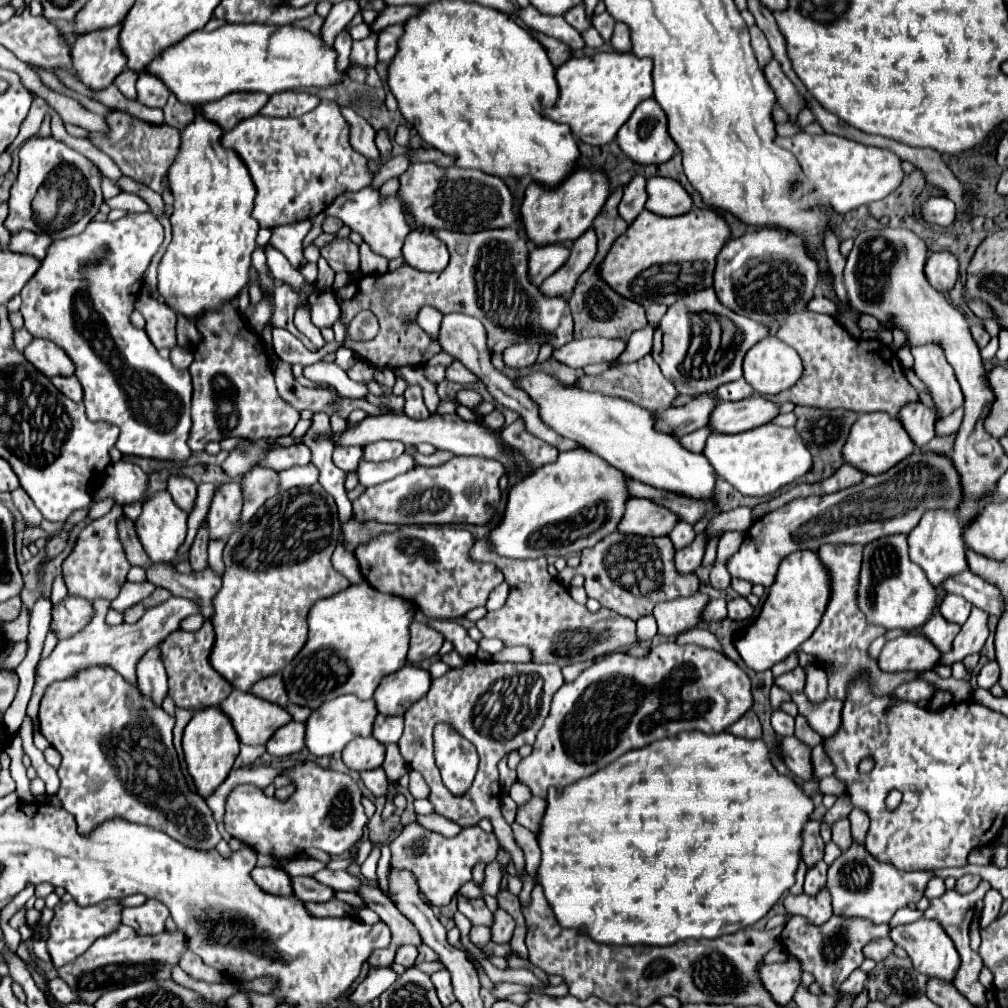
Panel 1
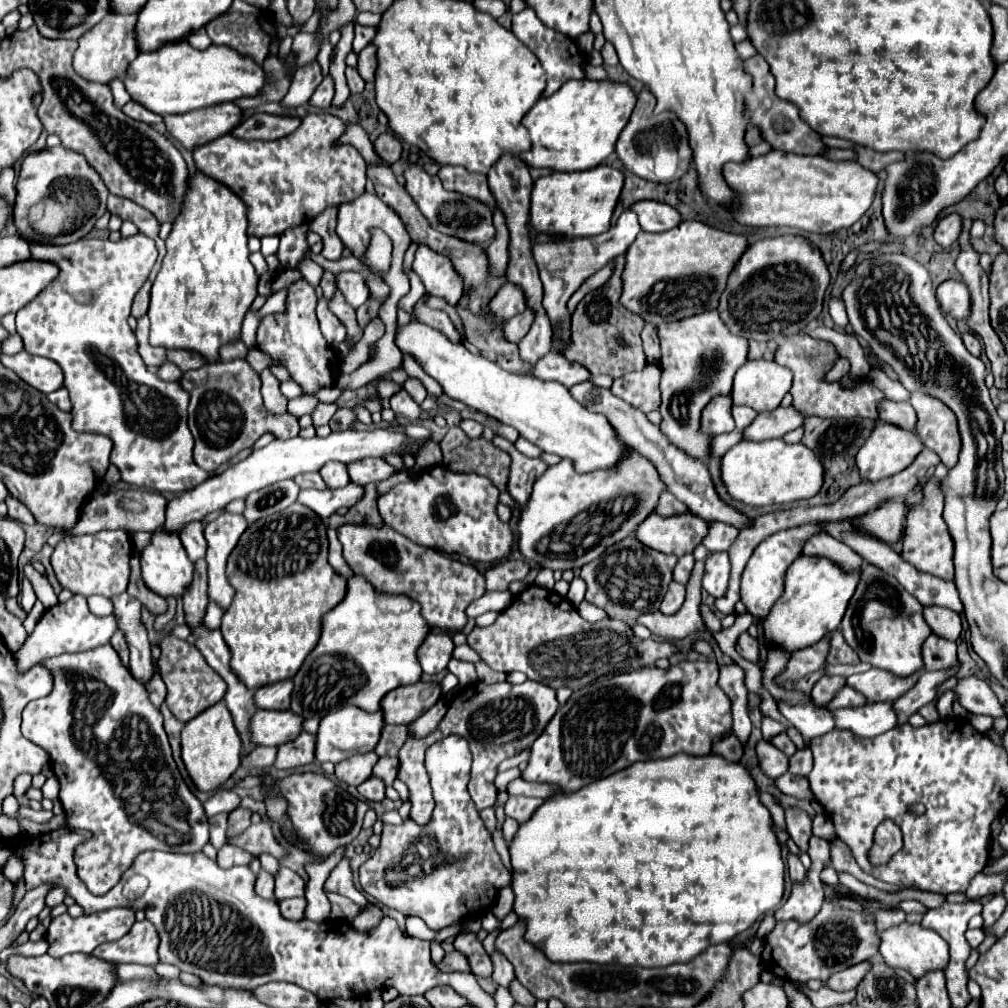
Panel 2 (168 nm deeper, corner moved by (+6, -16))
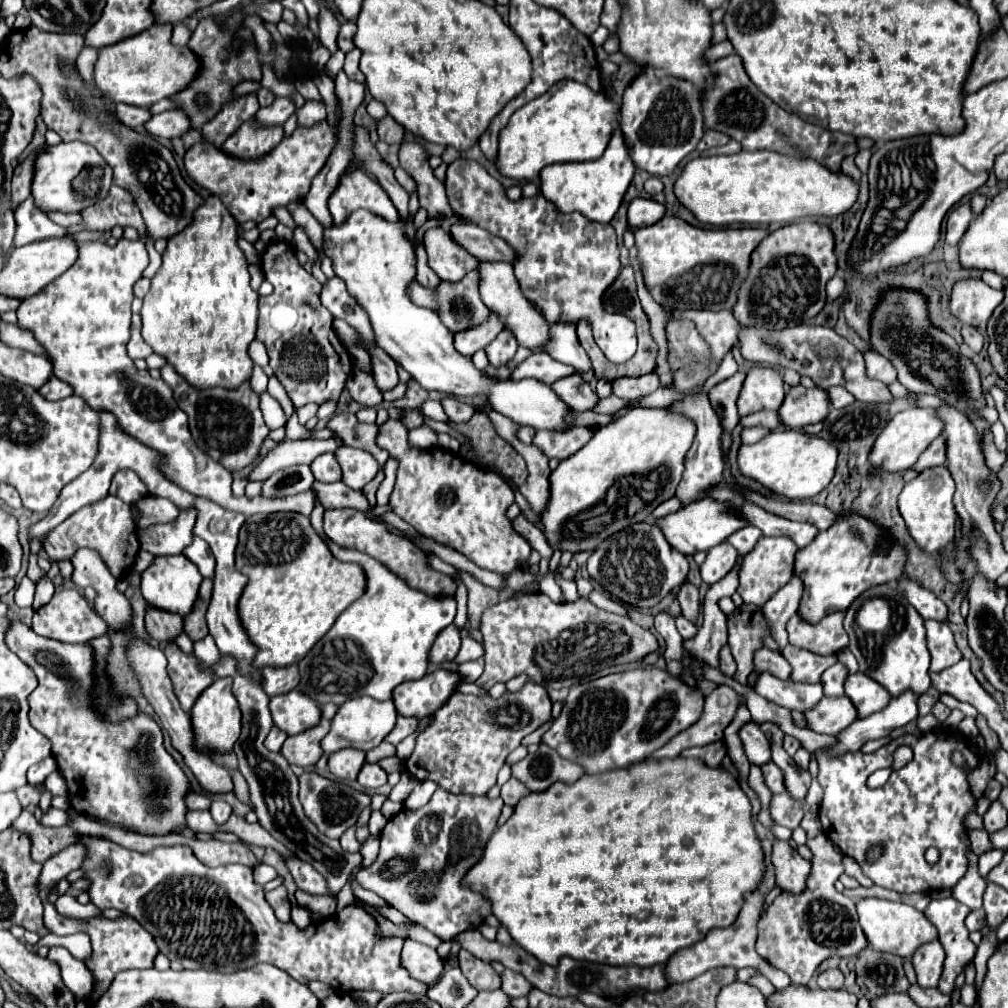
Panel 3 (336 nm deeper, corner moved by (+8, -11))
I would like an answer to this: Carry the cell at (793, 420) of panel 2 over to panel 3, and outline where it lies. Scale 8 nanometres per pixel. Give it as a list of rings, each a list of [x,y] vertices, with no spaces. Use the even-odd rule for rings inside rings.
[[[803,385],[791,387],[779,407],[781,423],[789,429],[801,429],[809,423],[819,423],[829,411],[829,399],[823,389],[805,389]]]

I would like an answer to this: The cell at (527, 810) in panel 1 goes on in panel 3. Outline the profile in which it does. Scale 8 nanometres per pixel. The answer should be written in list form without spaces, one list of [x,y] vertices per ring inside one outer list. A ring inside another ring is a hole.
[[[513,777],[501,787],[501,799],[509,807],[515,807],[525,795],[529,795],[529,789],[523,783],[519,783],[517,779],[513,779]]]

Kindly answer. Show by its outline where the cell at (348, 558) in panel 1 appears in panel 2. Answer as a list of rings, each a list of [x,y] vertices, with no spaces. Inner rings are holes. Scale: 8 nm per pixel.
[[[327,526],[327,538],[329,538],[329,564],[333,566],[333,570],[337,570],[341,576],[351,578],[351,568],[345,562],[345,558],[341,556],[341,544],[337,540],[337,532],[333,528]]]

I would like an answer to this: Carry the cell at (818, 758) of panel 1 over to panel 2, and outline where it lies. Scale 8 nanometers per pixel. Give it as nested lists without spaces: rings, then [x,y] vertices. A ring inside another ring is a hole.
[[[785,772],[783,776],[779,776],[775,780],[775,786],[787,794],[787,796],[793,796],[793,798],[801,798],[801,800],[813,800],[813,792],[809,788],[809,780],[803,780],[803,778],[795,778],[793,774]]]

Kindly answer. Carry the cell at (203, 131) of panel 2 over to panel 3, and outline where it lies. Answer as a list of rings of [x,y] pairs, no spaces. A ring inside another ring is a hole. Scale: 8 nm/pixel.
[[[163,111],[159,115],[153,115],[149,123],[145,123],[147,133],[155,137],[183,137],[191,129],[191,119],[181,111]]]

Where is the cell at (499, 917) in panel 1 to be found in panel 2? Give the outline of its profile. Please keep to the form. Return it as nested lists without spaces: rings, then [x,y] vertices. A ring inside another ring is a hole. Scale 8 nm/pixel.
[[[495,952],[495,954],[491,956],[491,960],[493,960],[493,968],[495,968],[495,970],[493,970],[493,980],[495,980],[499,986],[509,988],[511,980],[515,978],[511,962],[509,962],[507,958],[503,958],[503,956],[499,956],[499,952]]]

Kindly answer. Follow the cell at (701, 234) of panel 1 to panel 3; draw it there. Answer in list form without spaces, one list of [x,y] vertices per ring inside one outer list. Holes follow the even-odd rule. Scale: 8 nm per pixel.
[[[663,217],[659,223],[637,229],[635,231],[635,245],[637,257],[641,261],[641,273],[651,293],[653,301],[671,311],[683,309],[709,309],[721,311],[731,309],[737,299],[737,289],[743,283],[749,267],[749,255],[759,245],[759,241],[767,235],[767,231],[759,227],[743,227],[743,229],[701,229],[693,227],[679,217]]]

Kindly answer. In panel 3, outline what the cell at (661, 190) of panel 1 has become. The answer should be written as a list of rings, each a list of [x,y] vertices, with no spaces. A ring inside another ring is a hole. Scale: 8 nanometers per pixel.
[[[633,199],[629,203],[629,211],[627,211],[627,219],[629,219],[629,225],[635,227],[635,229],[641,229],[641,227],[649,227],[649,225],[655,225],[659,219],[663,219],[665,215],[665,205],[653,201],[653,199]]]

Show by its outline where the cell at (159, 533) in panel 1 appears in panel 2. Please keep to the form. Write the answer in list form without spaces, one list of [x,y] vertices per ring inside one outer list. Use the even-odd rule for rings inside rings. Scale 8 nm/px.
[[[159,528],[159,532],[153,532],[151,544],[141,554],[141,570],[143,570],[143,582],[147,588],[151,588],[151,592],[163,598],[169,598],[169,596],[181,598],[193,582],[195,566],[189,560],[179,536],[167,536],[163,534],[163,528]]]

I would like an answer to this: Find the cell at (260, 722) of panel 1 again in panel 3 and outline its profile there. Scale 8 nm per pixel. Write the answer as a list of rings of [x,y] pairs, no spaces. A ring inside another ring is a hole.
[[[297,689],[285,695],[271,697],[269,711],[273,723],[281,727],[281,731],[285,731],[287,735],[303,733],[305,729],[315,727],[321,719],[321,709],[317,707],[317,703]]]

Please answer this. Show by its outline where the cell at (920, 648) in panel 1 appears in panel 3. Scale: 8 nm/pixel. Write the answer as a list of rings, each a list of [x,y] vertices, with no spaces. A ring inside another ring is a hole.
[[[861,671],[845,679],[845,695],[857,707],[859,717],[869,717],[889,703],[889,693],[879,683],[875,683],[875,679],[869,679]]]

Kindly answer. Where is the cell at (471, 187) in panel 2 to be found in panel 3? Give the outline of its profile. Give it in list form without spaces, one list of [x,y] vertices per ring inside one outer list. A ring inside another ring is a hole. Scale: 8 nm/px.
[[[461,157],[453,161],[447,169],[445,185],[449,203],[459,217],[505,239],[519,253],[513,265],[515,277],[523,295],[541,307],[545,321],[577,323],[579,319],[587,319],[597,345],[609,361],[625,363],[633,357],[637,349],[635,323],[625,315],[611,315],[601,309],[601,295],[621,269],[617,237],[611,225],[591,223],[579,213],[561,215],[541,195],[519,199],[517,203],[509,201],[503,185],[473,159]]]

